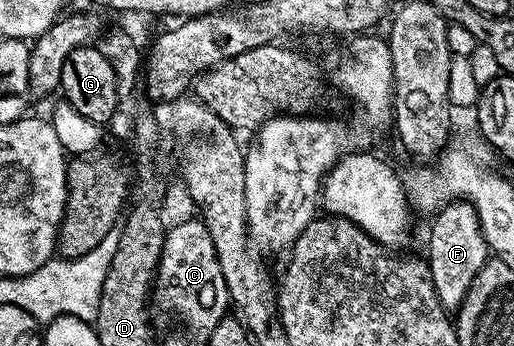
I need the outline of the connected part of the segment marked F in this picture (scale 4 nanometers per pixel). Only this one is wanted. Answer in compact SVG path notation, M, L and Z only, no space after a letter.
M455 200L443 206L437 214L433 215L430 226L430 271L432 284L436 288L436 296L447 312L456 312L462 306L472 280L476 280L476 272L484 268L488 260L488 247L480 220L476 216L476 208L465 200Z

